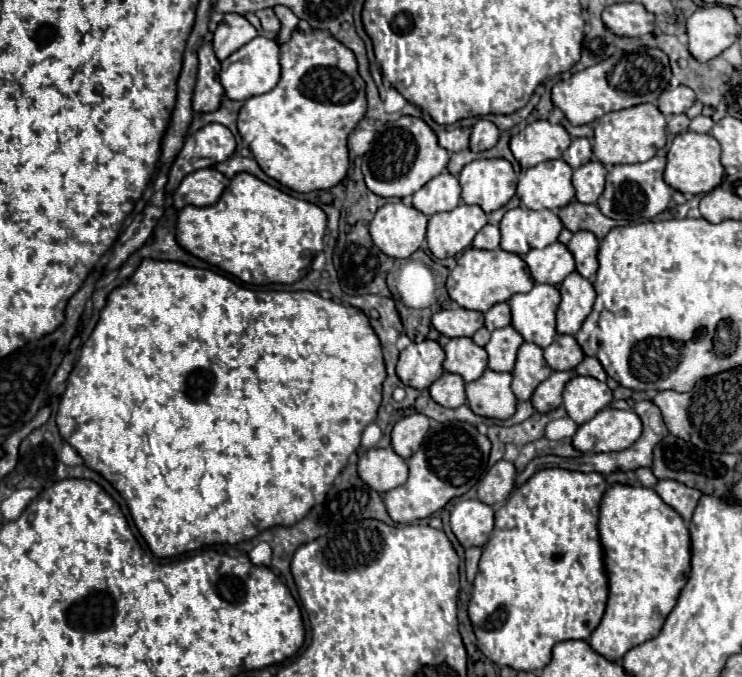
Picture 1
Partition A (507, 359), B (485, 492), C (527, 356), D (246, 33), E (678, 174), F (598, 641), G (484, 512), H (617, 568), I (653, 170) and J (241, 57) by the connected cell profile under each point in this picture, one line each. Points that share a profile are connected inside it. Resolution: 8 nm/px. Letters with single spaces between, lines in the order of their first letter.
A
B
C
D
E
F H
G
I
J

